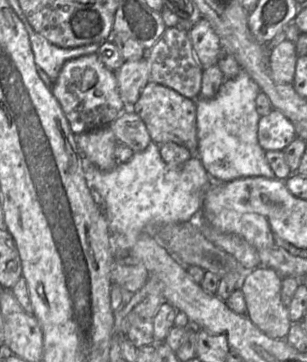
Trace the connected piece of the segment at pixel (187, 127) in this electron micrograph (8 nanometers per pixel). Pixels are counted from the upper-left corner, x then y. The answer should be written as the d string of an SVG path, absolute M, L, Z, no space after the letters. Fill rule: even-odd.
M150 81L143 89L139 100L129 109L132 109L142 119L152 142L158 145L173 142L187 148L192 155L197 155L197 109L195 100L185 98L168 87Z

